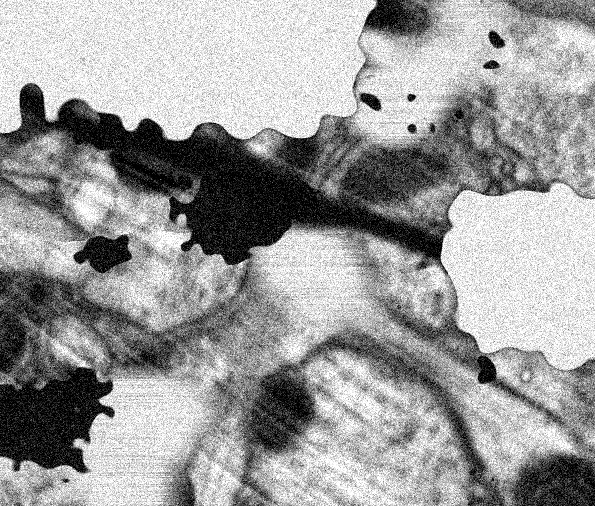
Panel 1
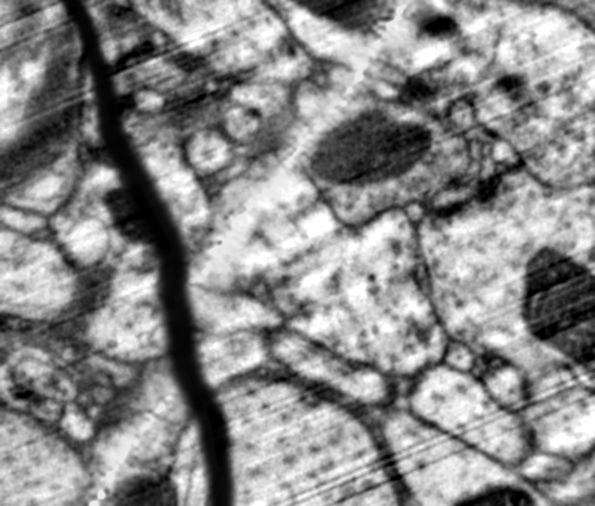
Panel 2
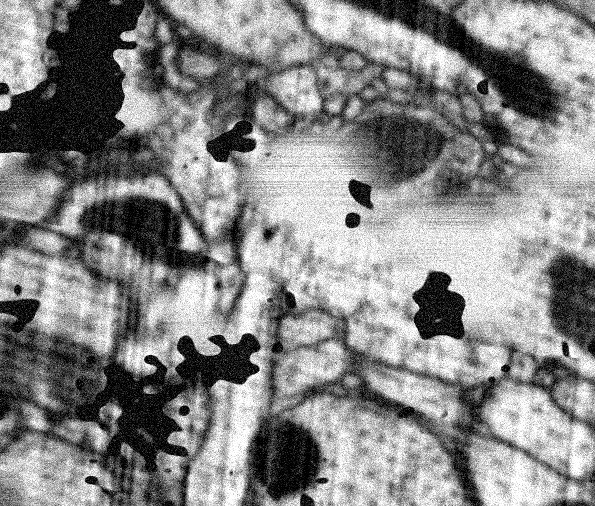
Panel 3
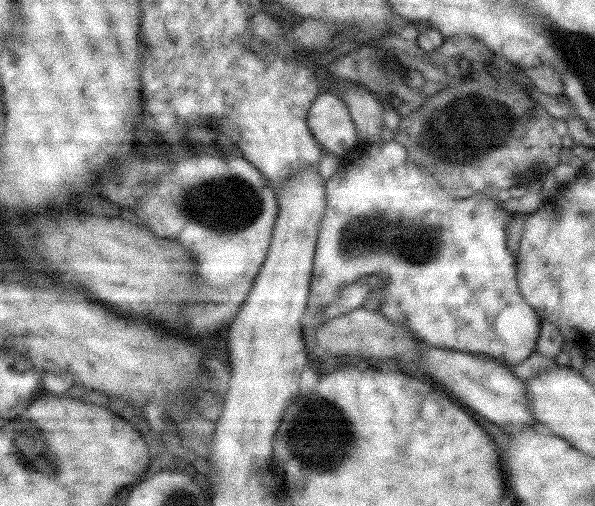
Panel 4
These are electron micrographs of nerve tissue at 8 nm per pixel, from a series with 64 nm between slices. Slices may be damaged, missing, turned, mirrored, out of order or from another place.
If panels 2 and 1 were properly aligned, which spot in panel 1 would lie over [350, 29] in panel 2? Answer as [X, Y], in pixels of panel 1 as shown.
[378, 29]

